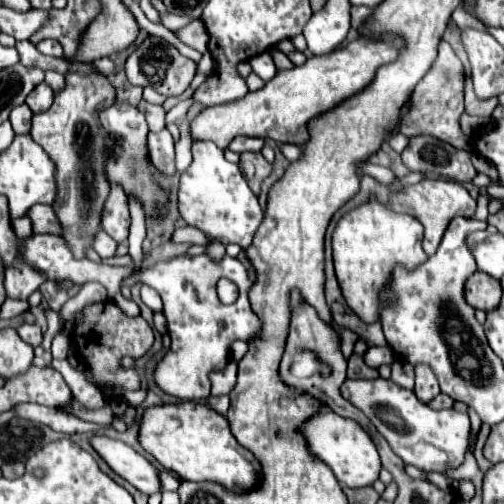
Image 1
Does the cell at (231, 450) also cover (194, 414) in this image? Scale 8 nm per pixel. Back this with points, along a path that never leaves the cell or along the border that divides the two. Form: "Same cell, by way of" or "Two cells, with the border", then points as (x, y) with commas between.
Same cell, by way of (226, 454)

